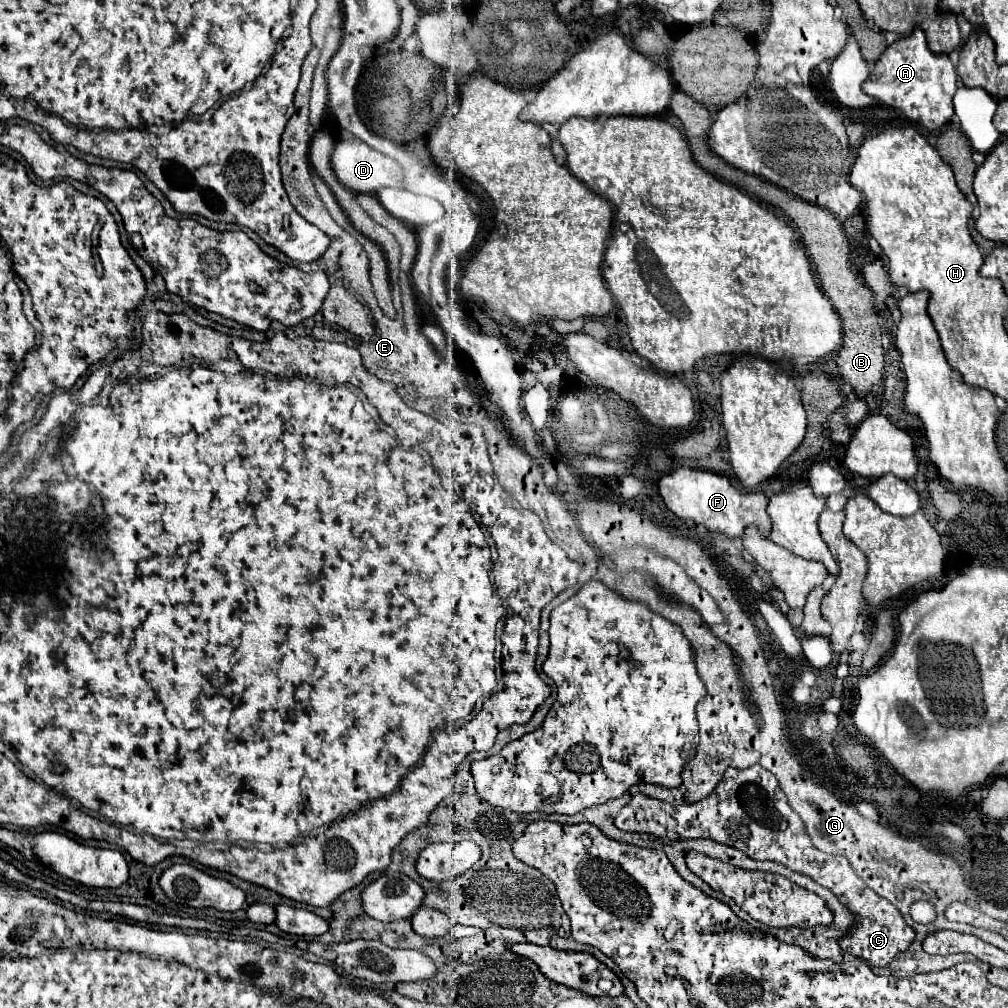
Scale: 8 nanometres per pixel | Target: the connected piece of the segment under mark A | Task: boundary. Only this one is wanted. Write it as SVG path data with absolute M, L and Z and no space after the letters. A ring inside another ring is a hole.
M914 29L910 35L896 39L880 55L874 65L874 71L880 73L878 79L864 81L864 93L880 99L882 103L900 109L910 121L920 123L928 131L944 127L952 117L952 95L956 93L956 69L946 53L932 53L928 49L922 29Z

